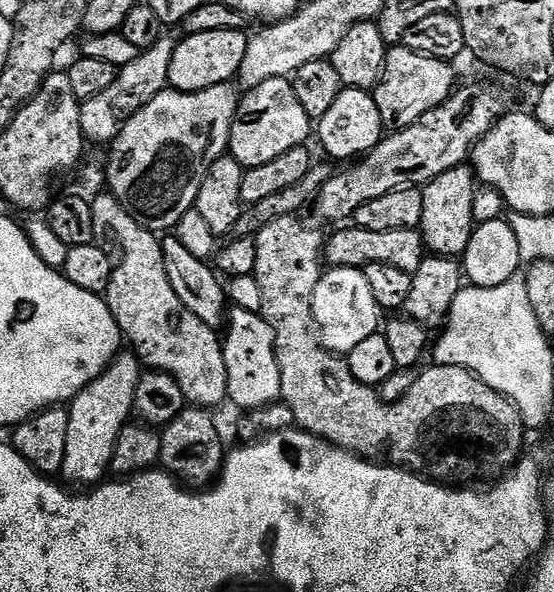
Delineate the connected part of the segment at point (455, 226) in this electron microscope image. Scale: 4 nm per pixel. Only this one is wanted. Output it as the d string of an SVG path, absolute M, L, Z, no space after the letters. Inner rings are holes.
M468 167L446 171L423 186L422 217L418 228L424 236L424 247L429 254L453 259L463 258L477 220L476 189L478 190L478 182L473 170Z

